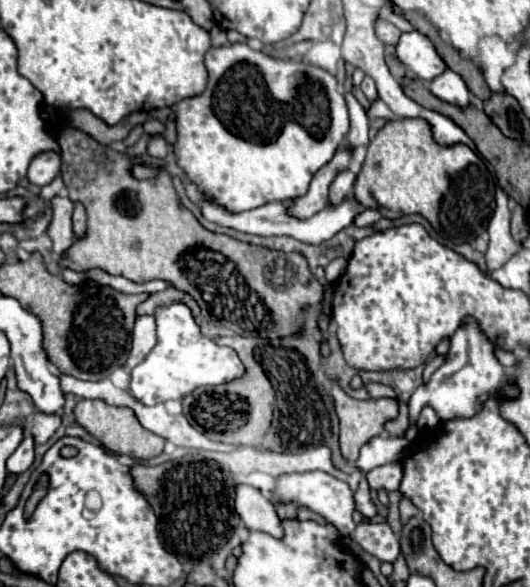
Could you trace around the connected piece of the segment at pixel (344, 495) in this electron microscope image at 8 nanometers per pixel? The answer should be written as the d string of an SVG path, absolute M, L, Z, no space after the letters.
M308 471L308 473L286 473L276 479L276 489L272 493L272 501L278 505L284 503L294 503L296 507L306 507L318 515L322 515L330 525L338 529L340 535L350 535L354 531L354 499L348 483L322 473L322 471Z

